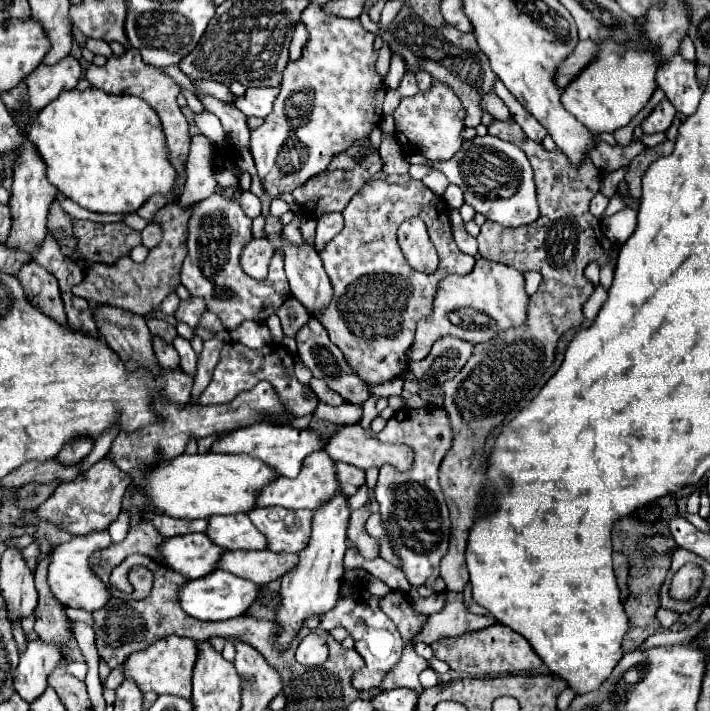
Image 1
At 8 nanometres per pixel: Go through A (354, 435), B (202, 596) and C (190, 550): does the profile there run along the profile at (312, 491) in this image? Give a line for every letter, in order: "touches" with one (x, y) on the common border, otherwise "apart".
A: touches (330, 456)
B: apart
C: apart

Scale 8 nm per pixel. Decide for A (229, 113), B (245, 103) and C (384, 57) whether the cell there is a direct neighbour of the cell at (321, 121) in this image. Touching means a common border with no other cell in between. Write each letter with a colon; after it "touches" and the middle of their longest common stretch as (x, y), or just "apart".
A: touches (248, 137)
B: touches (274, 102)
C: touches (375, 68)

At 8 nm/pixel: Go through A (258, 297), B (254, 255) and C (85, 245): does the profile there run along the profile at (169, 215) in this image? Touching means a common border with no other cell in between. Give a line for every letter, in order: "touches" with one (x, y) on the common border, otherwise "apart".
A: touches (186, 244)
B: apart
C: touches (108, 264)

